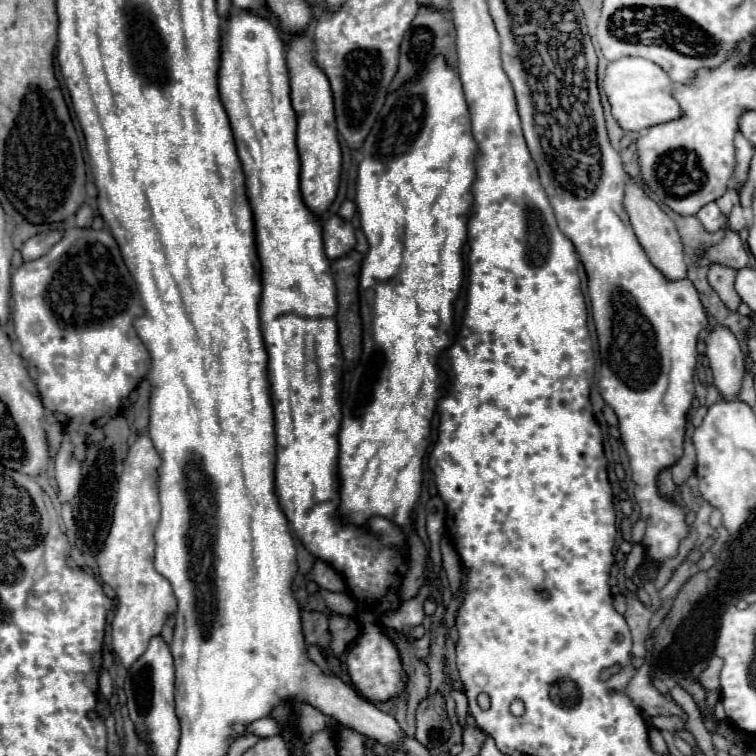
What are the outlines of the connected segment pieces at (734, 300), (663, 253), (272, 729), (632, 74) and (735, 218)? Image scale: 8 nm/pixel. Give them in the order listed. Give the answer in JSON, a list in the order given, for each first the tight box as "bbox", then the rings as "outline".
[{"bbox":[708,265,742,311],"outline":[[[710,265],[710,269],[708,269],[710,287],[718,293],[718,297],[722,299],[722,303],[730,311],[738,311],[738,305],[742,303],[738,293],[736,293],[736,289],[734,289],[734,277],[736,277],[736,271],[730,269],[730,267]]]},{"bbox":[624,181,688,281],"outline":[[[628,181],[628,183],[626,183],[624,207],[626,207],[628,215],[630,215],[634,233],[636,233],[636,237],[638,237],[642,249],[646,251],[648,259],[652,261],[652,265],[654,265],[658,271],[662,271],[668,281],[682,281],[682,279],[686,279],[688,265],[686,265],[686,257],[684,257],[684,249],[682,249],[680,235],[678,235],[678,231],[676,231],[672,219],[670,219],[650,197],[646,197],[646,193],[642,191],[642,187],[636,185],[634,181]]]},{"bbox":[246,717,280,739],"outline":[[[264,717],[264,719],[258,719],[250,725],[246,725],[246,735],[258,735],[258,737],[266,739],[266,737],[274,737],[278,733],[280,733],[280,729],[270,717]]]},{"bbox":[602,57,680,133],"outline":[[[622,57],[606,67],[602,89],[612,105],[612,115],[622,131],[638,133],[650,125],[672,121],[680,115],[680,107],[672,97],[674,83],[662,67],[642,57]]]},{"bbox":[728,205,746,231],"outline":[[[736,205],[732,209],[732,213],[728,215],[728,221],[730,221],[730,229],[734,229],[734,231],[740,231],[746,225],[746,219],[742,215],[742,207],[740,205]]]}]

